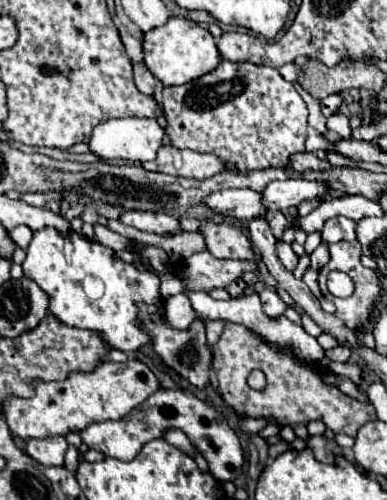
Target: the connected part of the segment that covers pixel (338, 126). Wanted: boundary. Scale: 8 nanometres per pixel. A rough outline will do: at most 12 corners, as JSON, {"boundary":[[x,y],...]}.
{"boundary":[[342,113],[328,119],[328,131],[334,137],[352,135],[350,119]]}

